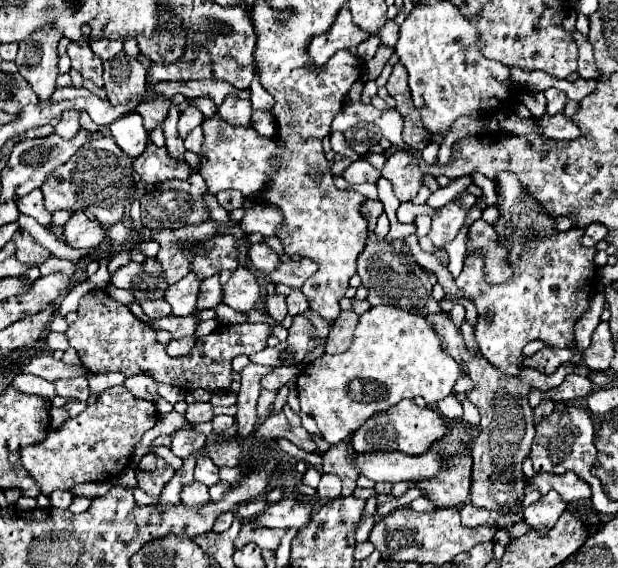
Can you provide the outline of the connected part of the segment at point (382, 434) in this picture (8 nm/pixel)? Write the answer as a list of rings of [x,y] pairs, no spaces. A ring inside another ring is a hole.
[[[402,400],[398,406],[392,406],[386,412],[380,412],[366,420],[364,426],[358,428],[352,436],[352,448],[356,454],[364,452],[386,452],[386,450],[398,450],[410,456],[418,456],[418,452],[426,452],[434,440],[444,436],[446,424],[442,416],[430,408],[420,408],[412,400]]]

